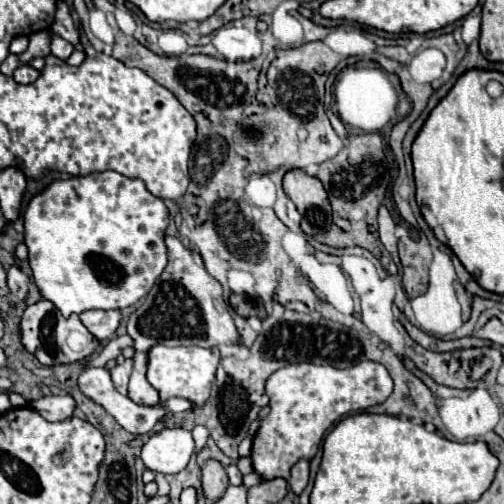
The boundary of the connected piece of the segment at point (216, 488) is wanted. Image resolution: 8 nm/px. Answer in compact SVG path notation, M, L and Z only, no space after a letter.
M216 459L206 461L206 465L202 467L202 489L204 489L204 495L208 499L218 499L218 497L224 495L228 485L230 485L230 481L228 481L224 465L220 461L216 461Z

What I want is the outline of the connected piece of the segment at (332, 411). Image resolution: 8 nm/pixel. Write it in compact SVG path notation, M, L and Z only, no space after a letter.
M362 361L350 369L338 369L332 365L314 365L314 363L294 363L278 369L268 381L266 381L266 393L270 397L270 413L260 419L260 427L254 435L252 445L252 465L254 471L264 479L272 481L278 477L290 477L290 467L302 459L308 457L308 453L316 453L318 445L322 443L324 433L340 421L344 415L358 413L366 407L384 403L388 395L392 393L392 379L384 365L374 361Z

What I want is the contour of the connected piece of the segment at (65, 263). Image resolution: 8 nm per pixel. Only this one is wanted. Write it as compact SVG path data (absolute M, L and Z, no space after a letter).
M104 171L104 173L90 173L84 177L70 177L70 179L54 179L50 185L46 185L42 191L38 191L30 203L24 209L24 243L28 247L28 263L34 275L34 281L42 293L44 299L52 301L64 317L72 315L72 313L82 313L88 309L126 309L132 303L136 303L138 299L142 299L152 285L156 283L156 279L160 277L160 273L164 271L166 265L166 243L164 243L164 231L168 227L168 209L164 205L164 201L152 193L148 193L144 181L136 179L136 177L124 177L122 173L116 171Z

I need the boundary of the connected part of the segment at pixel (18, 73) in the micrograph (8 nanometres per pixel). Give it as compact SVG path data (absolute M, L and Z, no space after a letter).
M22 65L22 67L18 67L18 69L14 71L14 79L16 79L18 83L28 85L28 83L36 81L36 79L40 77L40 73L42 73L42 71L38 71L38 69L30 67L30 65Z

